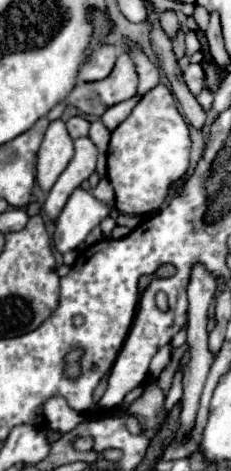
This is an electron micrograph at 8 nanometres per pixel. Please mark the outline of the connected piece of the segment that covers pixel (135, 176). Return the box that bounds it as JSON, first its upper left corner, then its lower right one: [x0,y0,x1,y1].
[107,85,189,215]

